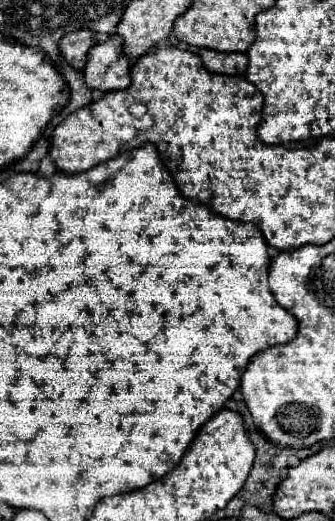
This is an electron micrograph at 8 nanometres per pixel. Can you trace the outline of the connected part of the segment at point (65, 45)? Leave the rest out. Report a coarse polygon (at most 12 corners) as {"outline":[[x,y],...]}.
{"outline":[[88,29],[68,33],[60,53],[78,71],[84,71],[96,35]]}

